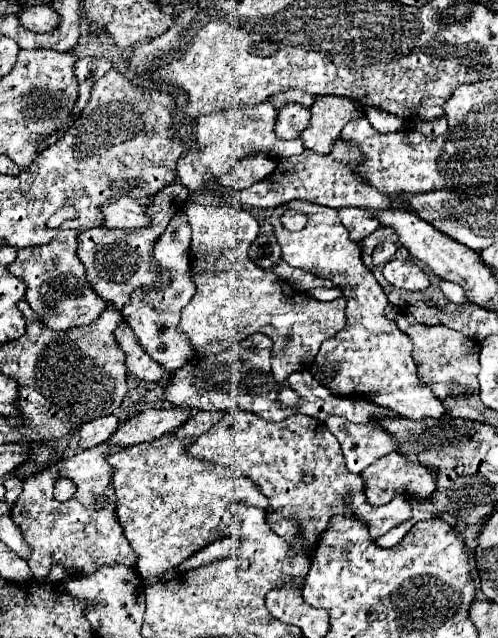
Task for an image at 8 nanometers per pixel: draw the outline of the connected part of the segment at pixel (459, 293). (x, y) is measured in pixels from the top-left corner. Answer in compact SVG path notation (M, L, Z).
M440 278L438 288L442 290L442 294L444 294L450 302L454 302L454 304L462 304L462 306L478 308L478 306L474 306L474 302L472 302L472 300L468 300L468 298L466 298L466 294L464 294L462 286L456 286L454 282L448 282L448 280L442 280L442 278Z

